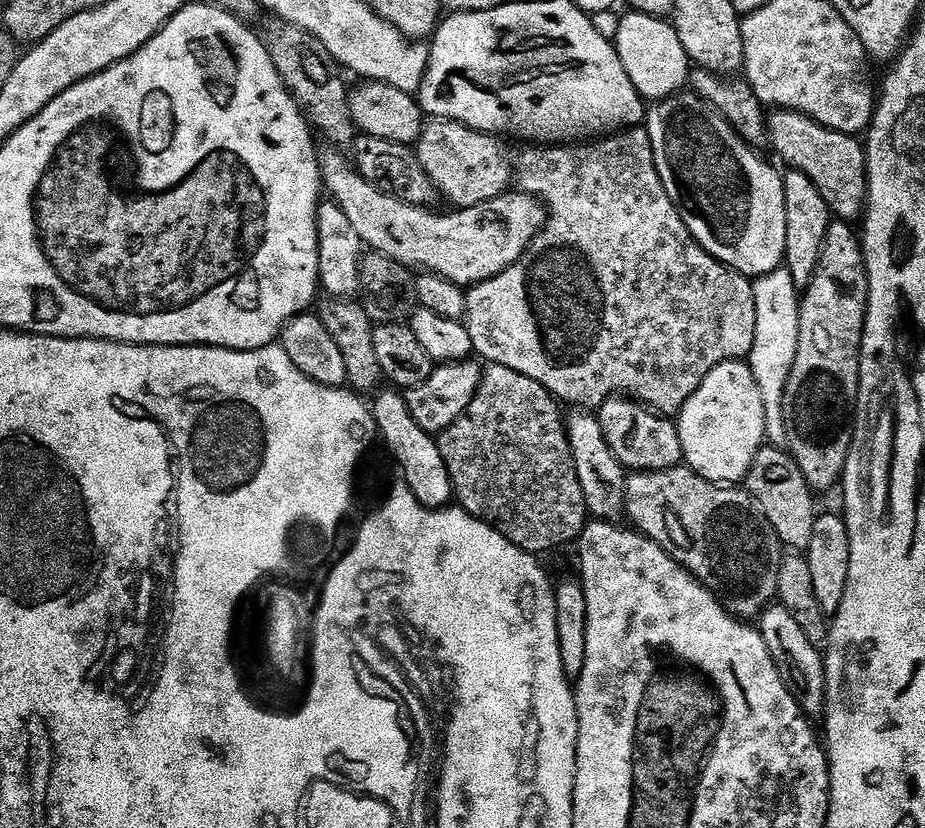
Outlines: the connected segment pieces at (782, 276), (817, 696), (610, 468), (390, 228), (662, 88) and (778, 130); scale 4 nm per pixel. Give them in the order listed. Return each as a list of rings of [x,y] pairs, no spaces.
[[[781,266],[759,277],[753,283],[754,306],[756,307],[756,329],[754,346],[746,357],[746,363],[752,367],[754,382],[762,390],[762,406],[766,406],[766,436],[773,445],[780,446],[788,439],[784,425],[782,398],[794,358],[798,354],[798,334],[800,333],[800,302],[794,278],[790,278],[787,267]]]
[[[773,602],[760,613],[758,627],[764,636],[766,646],[770,654],[780,665],[780,671],[790,681],[801,707],[808,713],[809,717],[816,718],[816,715],[823,713],[826,708],[826,678],[824,677],[824,656],[821,649],[810,638],[806,638],[802,626],[798,626],[798,618],[790,614],[790,610],[779,602]]]
[[[576,406],[566,416],[568,441],[574,454],[574,464],[578,470],[578,480],[582,482],[584,497],[588,503],[589,513],[596,518],[616,518],[625,511],[626,486],[628,476],[624,463],[614,454],[606,434],[602,432],[600,417],[595,411],[584,406]]]
[[[328,151],[332,152],[319,153],[320,178],[323,187],[327,195],[335,200],[338,206],[342,206],[342,211],[346,213],[346,218],[350,218],[354,230],[358,230],[360,241],[371,251],[386,254],[397,260],[399,264],[409,266],[418,264],[419,269],[437,272],[455,284],[471,286],[496,276],[520,260],[520,257],[532,247],[532,240],[537,232],[544,227],[545,205],[537,197],[529,196],[526,192],[509,190],[473,208],[448,210],[448,213],[443,216],[440,212],[431,212],[433,210],[431,207],[411,204],[400,196],[393,196],[391,191],[367,180],[357,172],[355,163],[343,151]]]
[[[628,10],[625,13],[620,16],[614,47],[638,94],[645,101],[655,102],[681,91],[690,80],[690,61],[675,28],[667,19],[646,12]]]
[[[781,108],[768,121],[768,144],[789,167],[804,172],[826,198],[826,206],[833,217],[845,222],[856,222],[863,217],[868,198],[868,154],[856,136],[822,126],[806,114]]]

